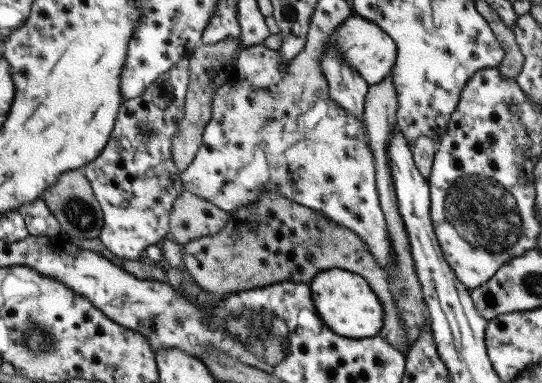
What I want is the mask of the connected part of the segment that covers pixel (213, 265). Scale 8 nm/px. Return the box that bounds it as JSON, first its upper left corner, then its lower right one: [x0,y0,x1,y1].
[181,190,409,356]

